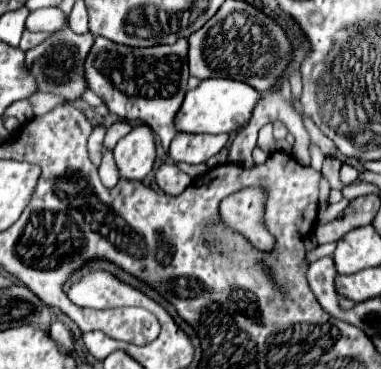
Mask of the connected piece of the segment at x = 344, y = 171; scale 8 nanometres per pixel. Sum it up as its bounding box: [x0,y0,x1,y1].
[340,164,359,185]

